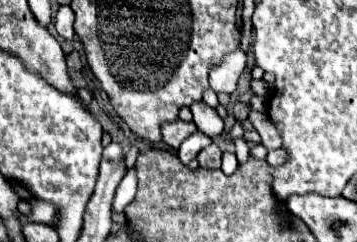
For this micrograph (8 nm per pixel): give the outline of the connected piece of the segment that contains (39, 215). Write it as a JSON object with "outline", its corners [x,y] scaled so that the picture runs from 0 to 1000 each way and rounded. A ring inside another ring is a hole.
{"outline":[[[87,818],[87,826],[81,826],[81,843],[92,851],[92,868],[87,868],[87,884],[81,884],[81,893],[59,897],[53,876],[45,884],[62,926],[76,917],[143,926],[143,917],[160,901],[154,851],[143,851],[143,843],[120,835],[120,826],[104,826],[104,818]]]}

